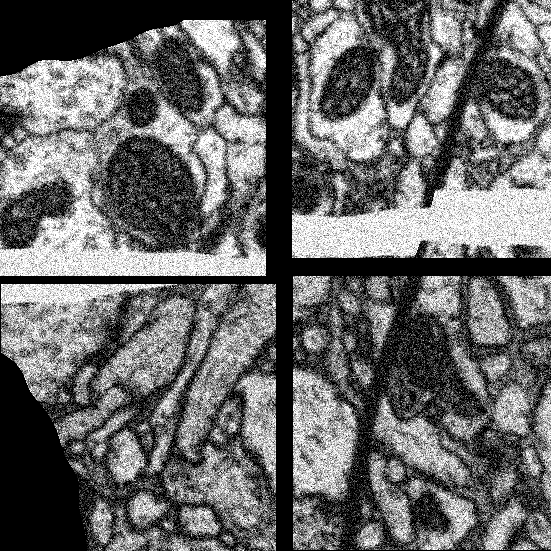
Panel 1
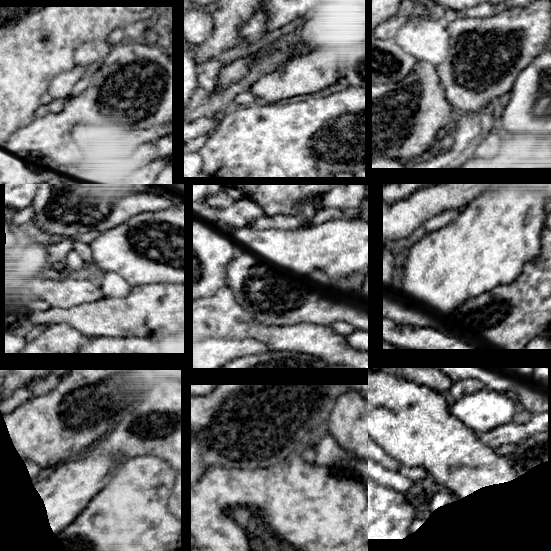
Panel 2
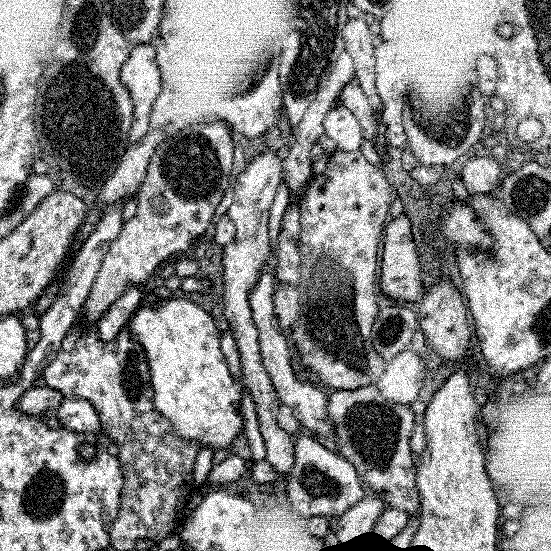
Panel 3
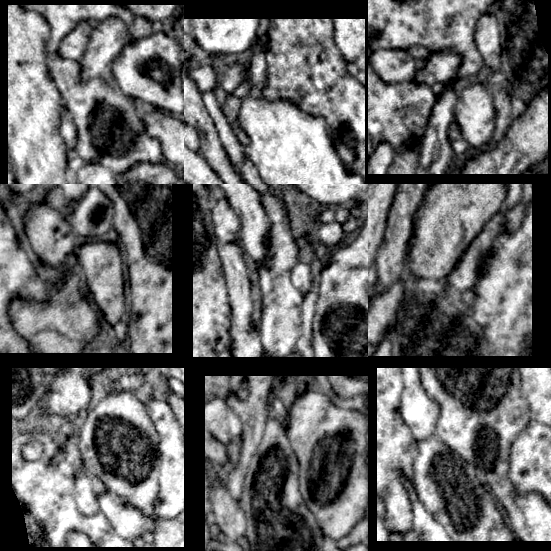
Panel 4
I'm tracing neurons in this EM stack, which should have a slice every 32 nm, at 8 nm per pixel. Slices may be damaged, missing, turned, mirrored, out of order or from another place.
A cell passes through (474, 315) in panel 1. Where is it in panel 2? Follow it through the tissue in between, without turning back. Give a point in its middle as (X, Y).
(303, 74)

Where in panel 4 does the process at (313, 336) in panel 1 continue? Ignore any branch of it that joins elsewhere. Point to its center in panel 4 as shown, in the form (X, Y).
(330, 233)

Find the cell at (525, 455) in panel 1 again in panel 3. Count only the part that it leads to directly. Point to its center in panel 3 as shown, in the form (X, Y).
(418, 443)

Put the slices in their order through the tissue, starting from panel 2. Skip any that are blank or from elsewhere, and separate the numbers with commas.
2, 3, 4, 1

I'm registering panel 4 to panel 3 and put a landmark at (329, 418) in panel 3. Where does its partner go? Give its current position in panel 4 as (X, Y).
(158, 133)

